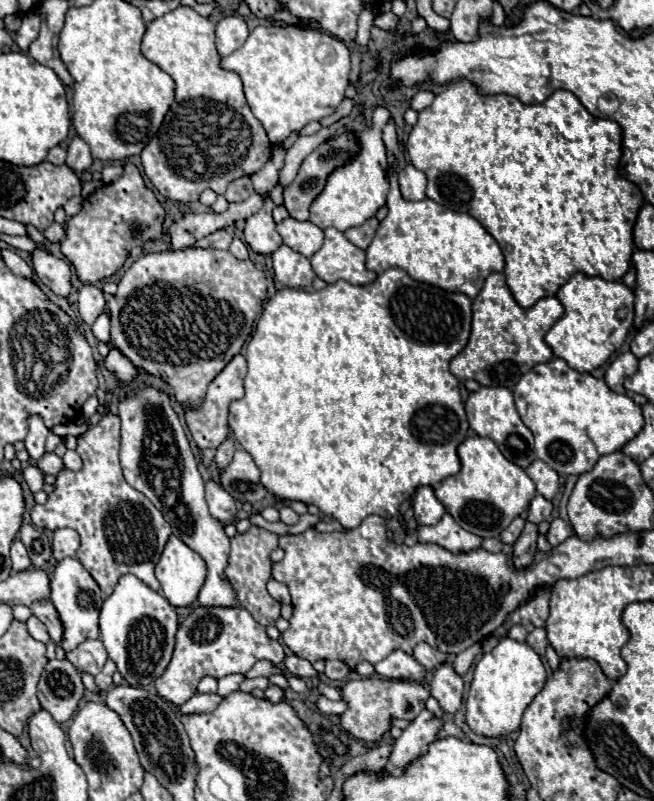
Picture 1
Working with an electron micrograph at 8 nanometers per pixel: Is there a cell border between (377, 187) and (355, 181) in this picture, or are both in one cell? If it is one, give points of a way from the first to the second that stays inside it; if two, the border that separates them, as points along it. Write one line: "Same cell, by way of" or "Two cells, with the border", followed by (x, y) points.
Same cell, by way of (366, 183)

